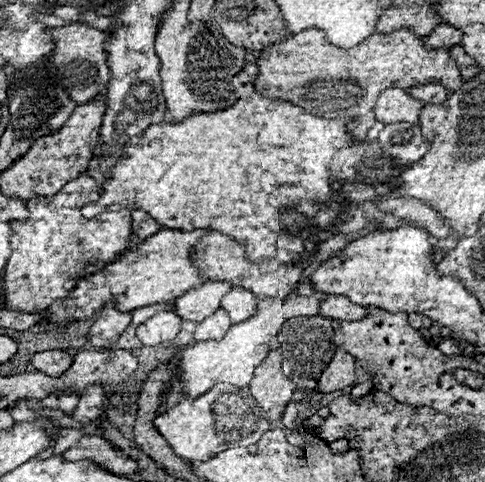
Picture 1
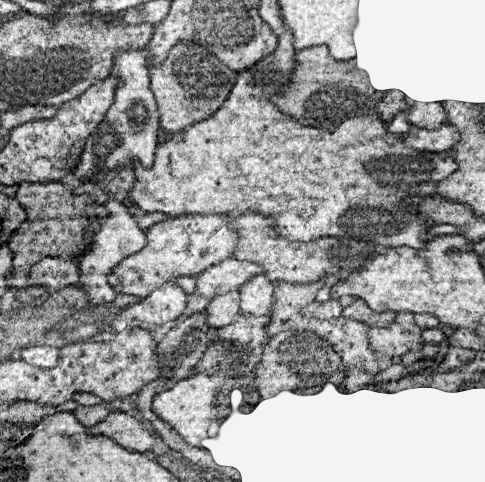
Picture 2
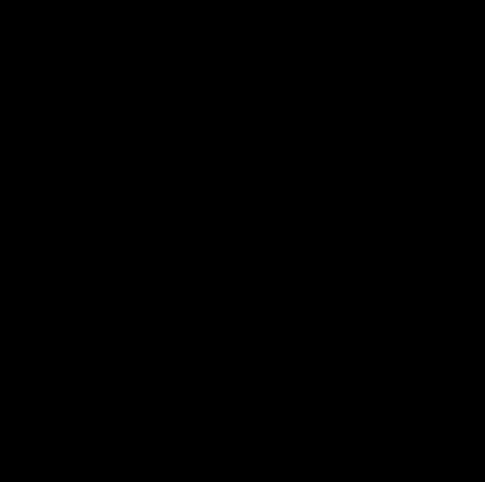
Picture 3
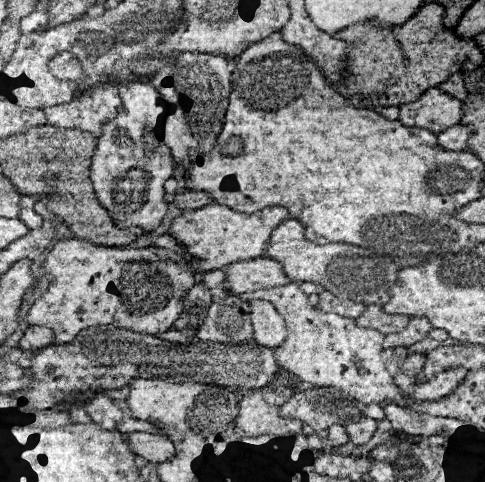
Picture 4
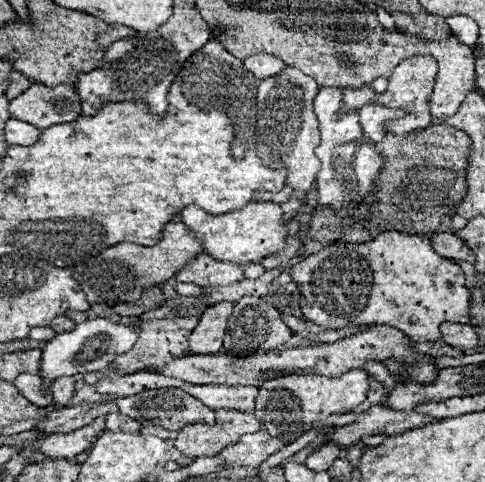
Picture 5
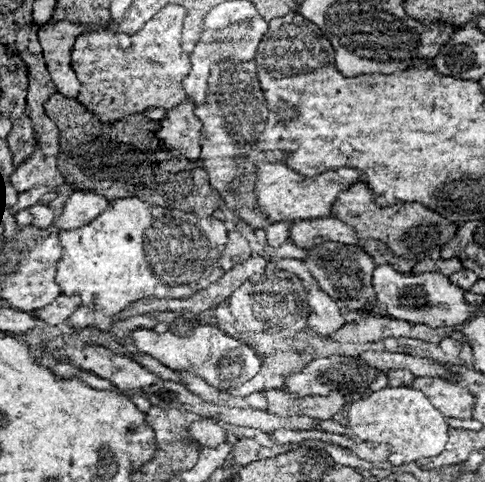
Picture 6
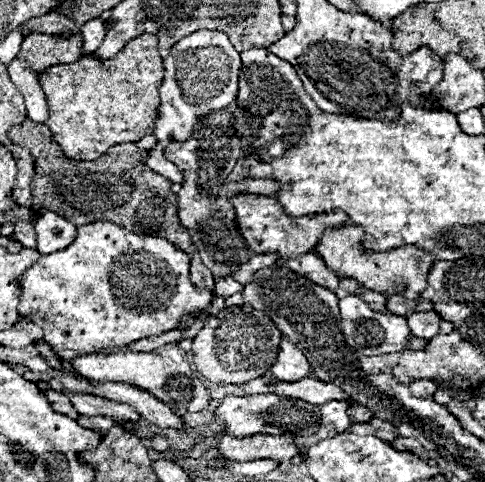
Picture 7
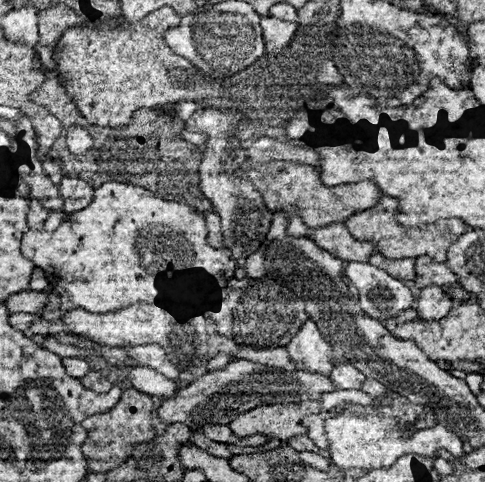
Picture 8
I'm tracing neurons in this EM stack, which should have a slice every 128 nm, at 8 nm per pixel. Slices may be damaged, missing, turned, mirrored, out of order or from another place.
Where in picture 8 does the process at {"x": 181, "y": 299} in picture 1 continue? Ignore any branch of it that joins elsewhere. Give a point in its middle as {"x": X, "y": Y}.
{"x": 336, "y": 238}

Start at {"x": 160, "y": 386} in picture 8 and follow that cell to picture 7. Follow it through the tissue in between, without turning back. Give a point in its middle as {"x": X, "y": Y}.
{"x": 90, "y": 406}

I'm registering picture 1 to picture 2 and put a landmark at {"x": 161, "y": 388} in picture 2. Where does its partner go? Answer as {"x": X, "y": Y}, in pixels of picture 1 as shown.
{"x": 156, "y": 406}

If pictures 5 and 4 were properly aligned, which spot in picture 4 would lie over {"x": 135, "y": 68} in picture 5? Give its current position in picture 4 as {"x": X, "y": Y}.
{"x": 349, "y": 68}

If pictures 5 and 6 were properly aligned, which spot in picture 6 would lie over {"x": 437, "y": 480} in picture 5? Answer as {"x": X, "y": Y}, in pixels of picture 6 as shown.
{"x": 90, "y": 452}

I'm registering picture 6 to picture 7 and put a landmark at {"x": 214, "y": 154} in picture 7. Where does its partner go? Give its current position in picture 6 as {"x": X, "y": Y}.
{"x": 243, "y": 119}

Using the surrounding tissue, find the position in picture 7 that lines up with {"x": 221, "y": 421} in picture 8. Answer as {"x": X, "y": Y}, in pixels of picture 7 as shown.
{"x": 208, "y": 453}

